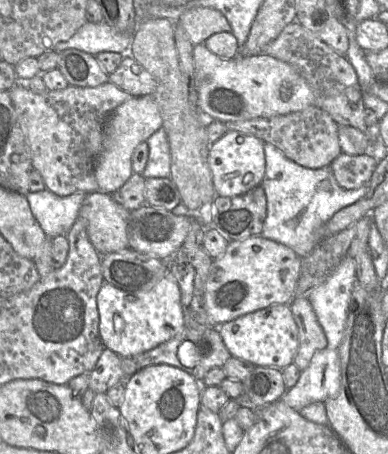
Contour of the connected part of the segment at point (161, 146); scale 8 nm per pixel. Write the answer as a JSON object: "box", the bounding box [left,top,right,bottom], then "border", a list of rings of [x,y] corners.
{"box":[141,127,171,178],"border":[[[163,127],[147,139],[149,156],[141,174],[146,178],[171,178],[171,153],[167,133]]]}

